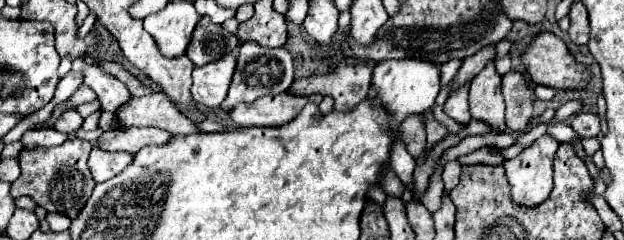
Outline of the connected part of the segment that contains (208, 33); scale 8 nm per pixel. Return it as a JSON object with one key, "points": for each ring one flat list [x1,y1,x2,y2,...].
{"points":[[204,16,194,30,186,56,196,66,204,66,208,62,216,62,222,56,234,52,236,46,238,46,238,38,234,34,226,32,220,24,212,24,208,16]]}

